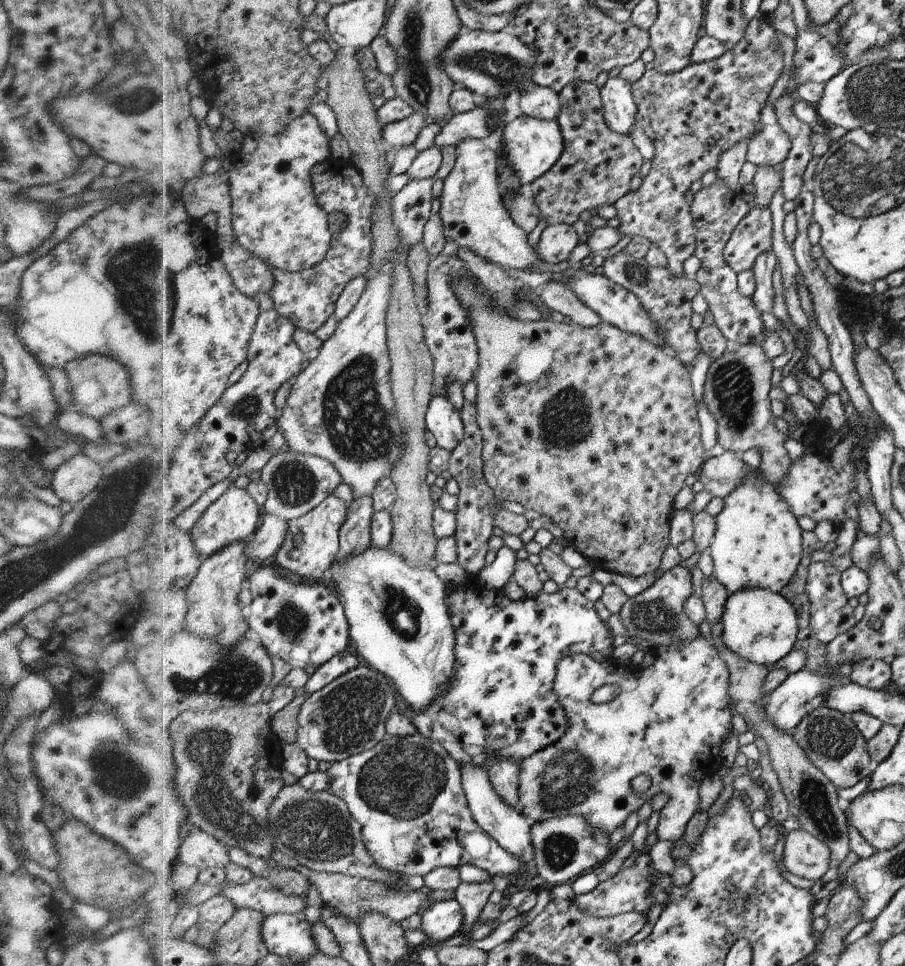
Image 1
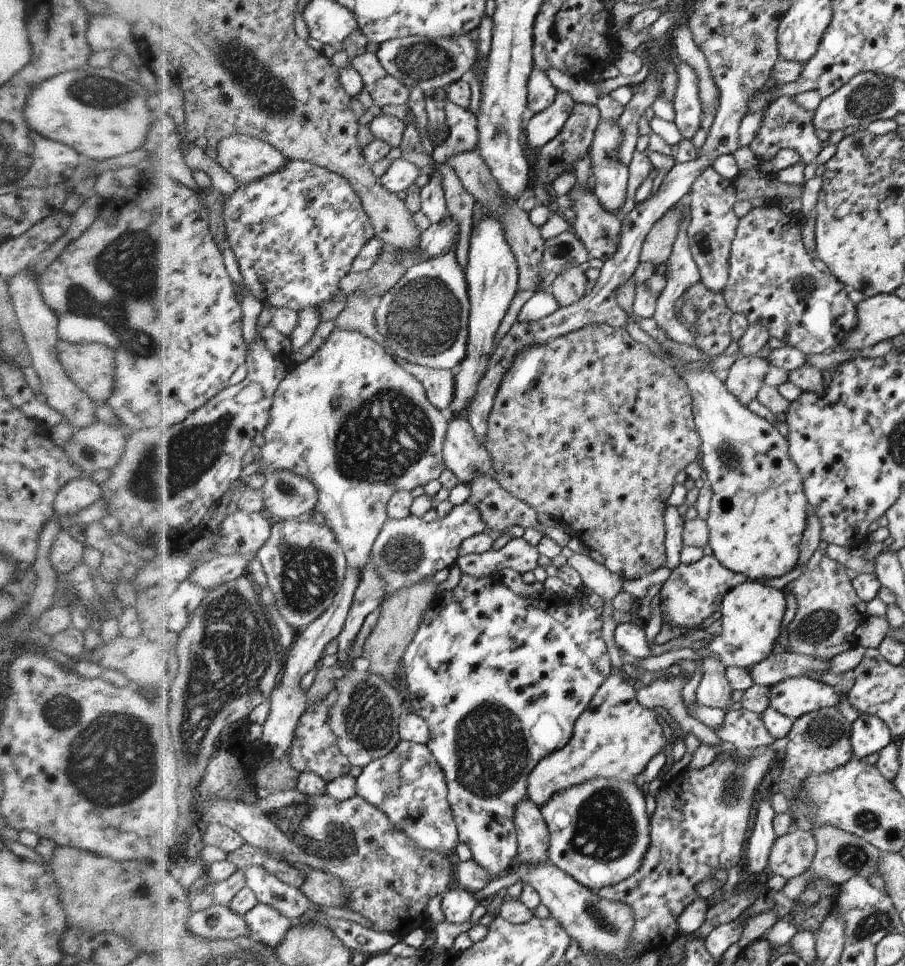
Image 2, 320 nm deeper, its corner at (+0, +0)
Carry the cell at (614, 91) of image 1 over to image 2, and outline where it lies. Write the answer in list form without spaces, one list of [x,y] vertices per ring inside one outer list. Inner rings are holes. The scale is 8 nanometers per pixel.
[[[600,120],[597,131],[594,132],[593,145],[588,153],[591,161],[590,176],[595,179],[595,187],[591,190],[592,194],[596,196],[602,208],[608,210],[610,214],[623,217],[624,215],[620,215],[620,208],[624,206],[624,198],[626,198],[629,168],[618,160],[620,156],[616,154],[616,148],[620,142],[622,142],[622,128],[620,128],[618,120]]]

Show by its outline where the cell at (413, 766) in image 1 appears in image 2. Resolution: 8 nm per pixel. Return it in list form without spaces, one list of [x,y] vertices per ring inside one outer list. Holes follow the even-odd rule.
[[[403,741],[389,756],[366,766],[357,778],[357,792],[370,804],[382,808],[394,826],[426,852],[440,852],[454,858],[460,844],[453,810],[450,809],[446,776],[424,744]]]

